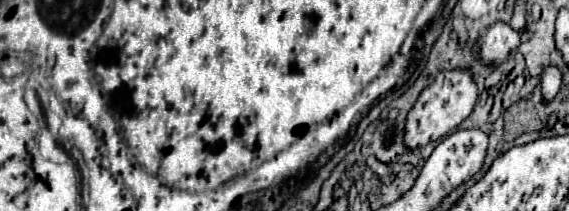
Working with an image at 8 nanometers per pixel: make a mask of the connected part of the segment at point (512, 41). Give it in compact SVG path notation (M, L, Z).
M495 22L479 38L479 46L481 46L481 60L485 64L501 64L519 46L519 32L515 32L509 24Z

